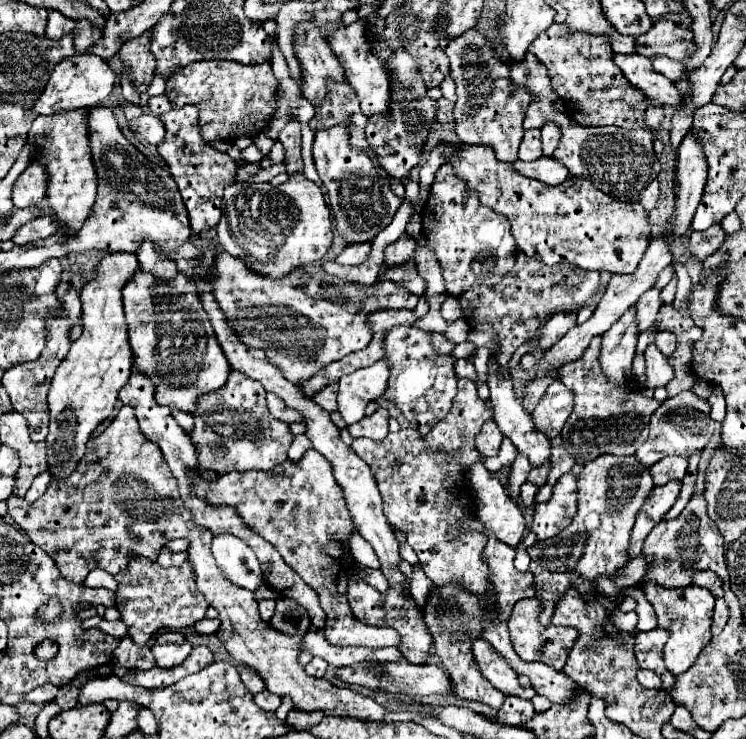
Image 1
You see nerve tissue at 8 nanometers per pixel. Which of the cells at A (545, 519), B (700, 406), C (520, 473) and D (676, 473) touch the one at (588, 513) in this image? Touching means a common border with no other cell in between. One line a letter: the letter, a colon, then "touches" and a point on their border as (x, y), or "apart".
A: touches (574, 516)
B: touches (641, 462)
C: apart
D: touches (651, 476)

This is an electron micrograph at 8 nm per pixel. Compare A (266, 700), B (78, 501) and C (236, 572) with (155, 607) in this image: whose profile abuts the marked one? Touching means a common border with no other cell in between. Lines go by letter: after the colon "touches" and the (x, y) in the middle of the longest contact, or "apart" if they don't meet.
A: apart
B: touches (196, 582)
C: apart

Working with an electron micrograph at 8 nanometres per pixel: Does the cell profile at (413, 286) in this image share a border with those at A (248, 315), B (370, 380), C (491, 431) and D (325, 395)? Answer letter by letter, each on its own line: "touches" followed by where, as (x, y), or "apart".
A: touches (399, 285)
B: apart
C: apart
D: apart

